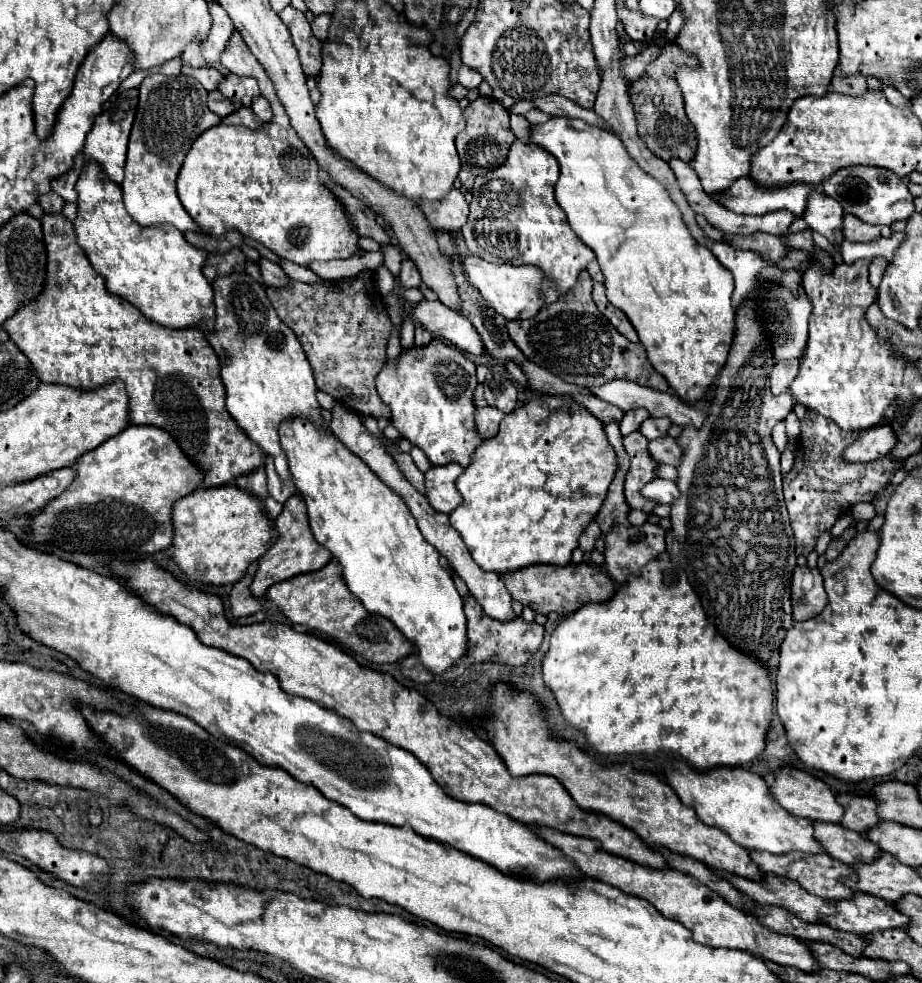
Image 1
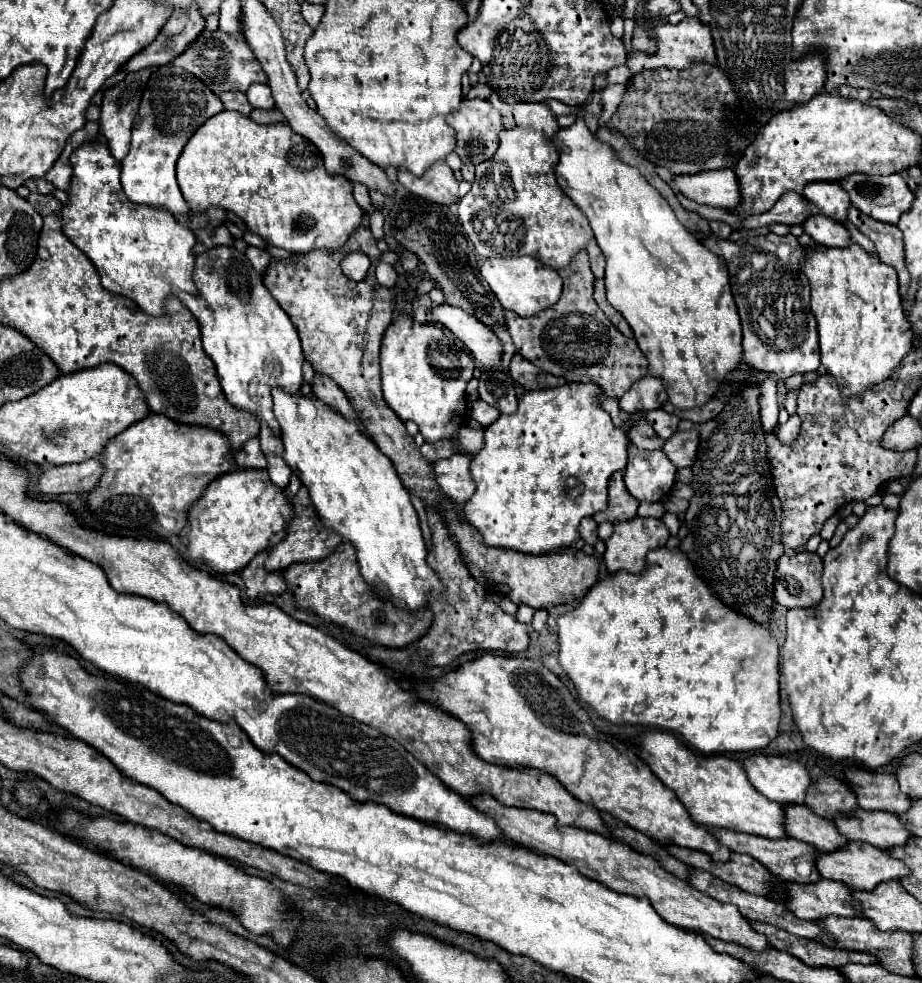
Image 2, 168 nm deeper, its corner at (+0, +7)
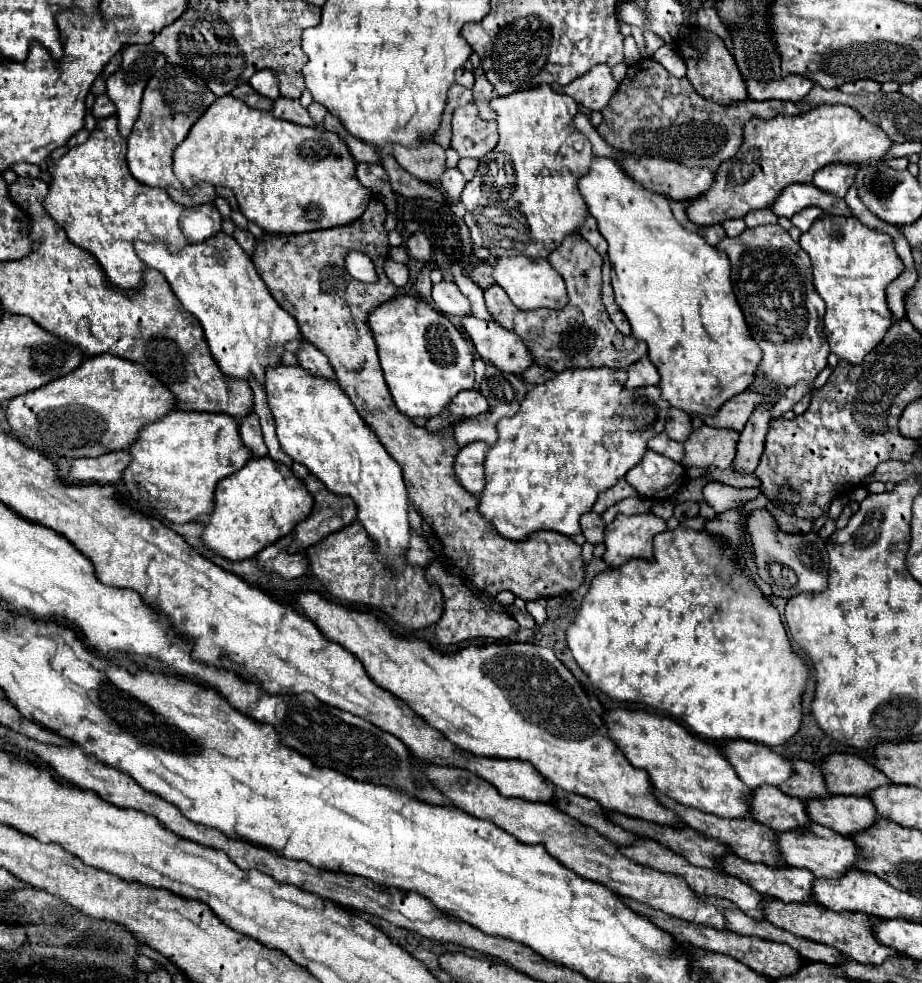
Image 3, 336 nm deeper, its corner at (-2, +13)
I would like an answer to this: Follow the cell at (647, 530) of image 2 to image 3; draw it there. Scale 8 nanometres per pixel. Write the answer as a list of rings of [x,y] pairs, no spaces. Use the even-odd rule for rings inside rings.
[[[652,512],[638,516],[616,514],[616,518],[606,526],[606,552],[602,560],[610,568],[618,568],[632,558],[652,560],[652,538],[664,530],[666,522]]]

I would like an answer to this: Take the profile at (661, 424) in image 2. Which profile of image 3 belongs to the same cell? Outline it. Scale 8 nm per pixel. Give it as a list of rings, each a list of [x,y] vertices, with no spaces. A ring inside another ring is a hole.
[[[672,408],[672,410],[670,410],[670,418],[668,418],[668,422],[666,422],[666,434],[668,434],[672,440],[676,440],[676,442],[684,442],[684,440],[688,440],[690,432],[692,432],[690,416],[688,416],[686,412],[682,412],[682,410]]]

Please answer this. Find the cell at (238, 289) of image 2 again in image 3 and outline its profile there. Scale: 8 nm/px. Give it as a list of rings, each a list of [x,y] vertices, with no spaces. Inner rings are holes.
[[[218,232],[202,244],[186,244],[178,252],[170,252],[166,242],[134,242],[138,258],[164,274],[180,304],[198,318],[204,328],[206,342],[220,370],[232,378],[248,380],[254,376],[264,384],[268,366],[278,366],[284,342],[300,338],[296,320],[278,306],[258,276],[250,256],[242,252],[238,242]]]

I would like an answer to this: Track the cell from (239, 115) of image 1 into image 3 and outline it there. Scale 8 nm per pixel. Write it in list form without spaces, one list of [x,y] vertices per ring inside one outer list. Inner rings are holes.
[[[278,98],[274,102],[274,108],[272,108],[272,114],[278,116],[278,118],[284,118],[284,120],[290,120],[294,124],[302,124],[302,126],[316,126],[312,116],[308,114],[308,110],[300,104],[300,100],[292,100],[292,98]]]

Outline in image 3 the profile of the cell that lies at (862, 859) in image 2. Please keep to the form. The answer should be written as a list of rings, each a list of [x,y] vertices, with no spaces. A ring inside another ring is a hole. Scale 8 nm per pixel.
[[[810,824],[806,832],[784,832],[778,834],[778,848],[782,848],[782,860],[786,860],[788,866],[798,866],[798,868],[808,868],[814,872],[816,878],[840,878],[844,876],[856,862],[856,846],[854,840],[848,836],[836,834],[826,826],[820,824]]]

